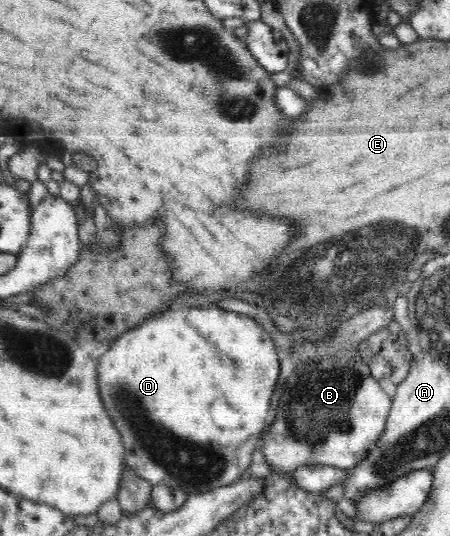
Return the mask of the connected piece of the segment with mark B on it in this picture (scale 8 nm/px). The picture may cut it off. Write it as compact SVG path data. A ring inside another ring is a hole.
M356 352L315 357L286 378L276 404L276 418L261 436L260 451L272 470L293 472L306 465L356 466L384 432L392 397L371 375Z

